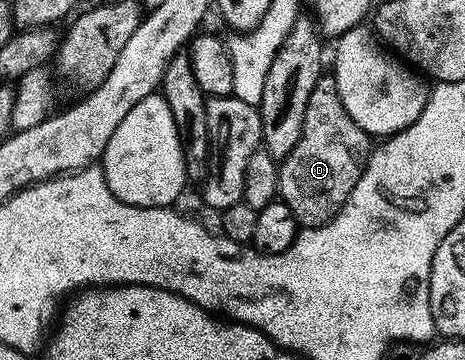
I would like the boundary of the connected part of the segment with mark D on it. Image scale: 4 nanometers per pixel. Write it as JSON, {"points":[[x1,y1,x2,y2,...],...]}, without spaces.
{"points":[[323,73,320,81,316,81,316,89,312,89,312,97,308,97,304,133,278,168,278,194,281,202,292,209,299,225,321,227,338,214,366,170,371,150,371,136,348,117,348,109,344,109,344,101,340,101,333,74]]}

